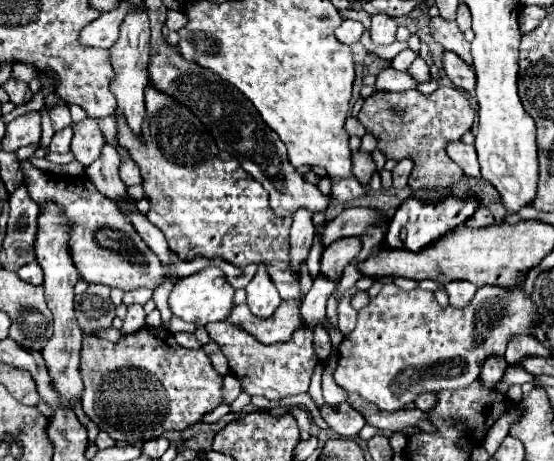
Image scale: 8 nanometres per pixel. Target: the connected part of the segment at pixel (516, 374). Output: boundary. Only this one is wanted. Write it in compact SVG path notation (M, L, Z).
M508 365L503 378L496 385L495 390L499 390L502 394L507 396L508 389L513 385L523 385L524 383L534 384L534 376L526 372L519 365Z

